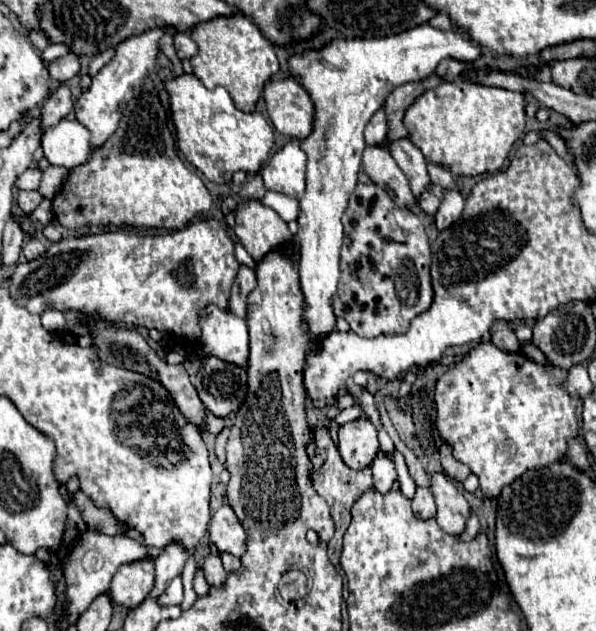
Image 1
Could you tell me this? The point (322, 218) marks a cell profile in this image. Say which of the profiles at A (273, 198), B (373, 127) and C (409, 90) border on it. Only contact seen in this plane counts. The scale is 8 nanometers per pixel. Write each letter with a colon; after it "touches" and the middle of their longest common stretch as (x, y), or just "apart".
A: touches (298, 211)
B: touches (368, 123)
C: touches (405, 83)

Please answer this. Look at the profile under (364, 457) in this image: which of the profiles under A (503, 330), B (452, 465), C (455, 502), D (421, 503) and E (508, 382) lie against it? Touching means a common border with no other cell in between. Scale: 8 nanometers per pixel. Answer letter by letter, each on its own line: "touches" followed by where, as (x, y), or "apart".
A: apart
B: apart
C: apart
D: apart
E: apart

